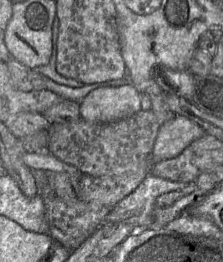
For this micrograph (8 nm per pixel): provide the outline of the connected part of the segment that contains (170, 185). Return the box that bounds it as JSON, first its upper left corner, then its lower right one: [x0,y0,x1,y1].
[104,172,197,227]

